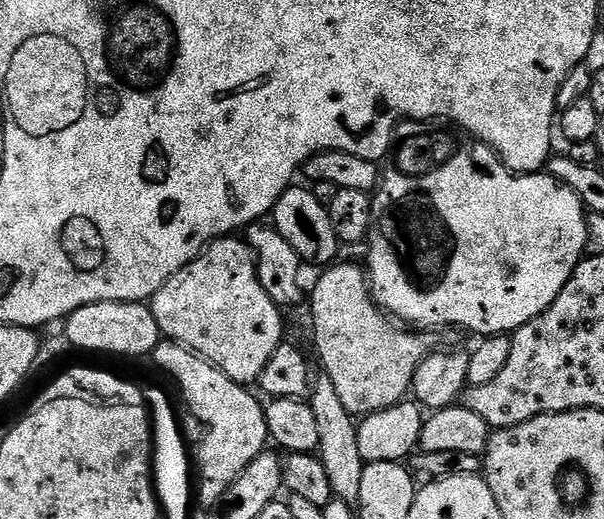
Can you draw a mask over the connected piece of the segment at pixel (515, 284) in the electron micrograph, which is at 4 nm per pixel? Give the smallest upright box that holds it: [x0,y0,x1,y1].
[366,142,588,336]

